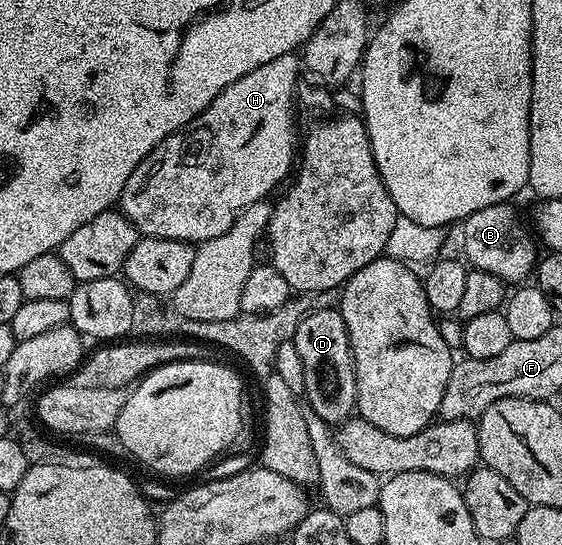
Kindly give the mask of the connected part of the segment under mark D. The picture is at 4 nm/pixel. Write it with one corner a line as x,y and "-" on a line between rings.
340,309
320,310
311,316
307,316
303,320
303,324
299,324
292,342
295,344
295,348
299,348
299,356
303,359
304,401
309,401
310,408
325,422
340,424
349,421
357,408
357,381
355,380
351,344

